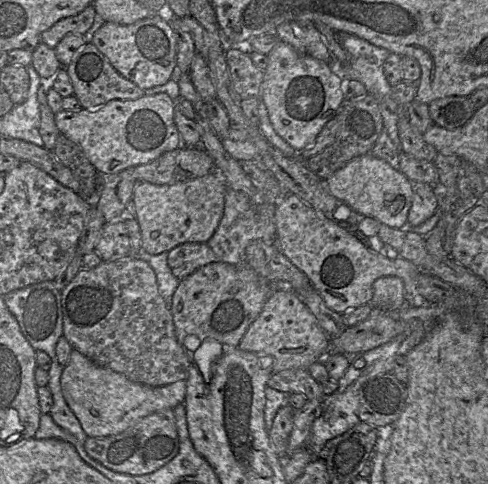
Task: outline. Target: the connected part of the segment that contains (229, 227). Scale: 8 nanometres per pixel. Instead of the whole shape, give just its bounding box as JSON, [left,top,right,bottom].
[167,188,277,280]

